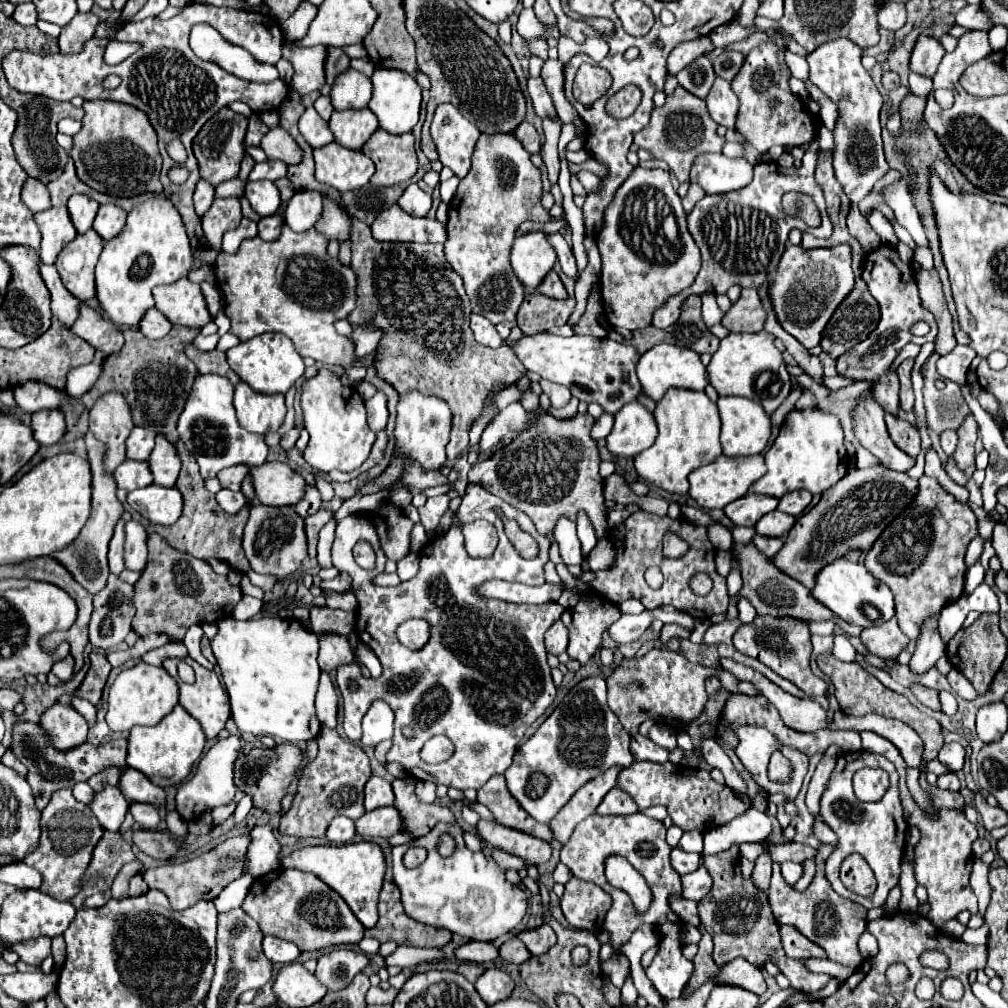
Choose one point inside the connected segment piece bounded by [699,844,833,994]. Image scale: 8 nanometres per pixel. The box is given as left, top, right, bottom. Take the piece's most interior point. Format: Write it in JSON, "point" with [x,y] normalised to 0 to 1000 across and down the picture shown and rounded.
{"point":[732,908]}

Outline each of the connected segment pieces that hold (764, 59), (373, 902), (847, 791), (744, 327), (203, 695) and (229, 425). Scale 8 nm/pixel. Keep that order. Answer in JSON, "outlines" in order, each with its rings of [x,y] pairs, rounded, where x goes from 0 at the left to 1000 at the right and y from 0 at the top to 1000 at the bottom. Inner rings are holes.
{"outlines":[[[[757,42],[751,48],[747,48],[733,73],[727,77],[725,85],[727,91],[733,97],[733,113],[729,121],[729,129],[745,143],[749,145],[755,153],[759,153],[765,145],[773,143],[779,147],[787,145],[799,145],[805,141],[809,133],[809,123],[807,123],[807,113],[799,107],[799,103],[789,97],[789,93],[783,89],[783,69],[777,60],[777,48],[769,46],[769,42]],[[771,97],[773,103],[769,107],[763,107],[763,99]]],[[[354,835],[354,837],[338,837],[338,839],[303,839],[285,849],[285,861],[295,861],[301,865],[313,867],[326,881],[330,881],[350,903],[350,907],[358,913],[362,921],[370,921],[374,917],[376,905],[376,885],[382,869],[382,851],[378,841],[372,835]]],[[[858,744],[852,746],[838,746],[832,750],[830,762],[826,764],[820,782],[816,786],[814,792],[814,808],[818,812],[818,817],[830,827],[832,835],[830,841],[826,843],[826,847],[820,853],[820,873],[824,875],[826,883],[854,899],[858,899],[860,903],[876,899],[880,893],[882,883],[892,875],[892,867],[894,867],[894,851],[896,851],[896,841],[898,841],[898,823],[900,823],[900,815],[896,810],[896,800],[892,796],[892,786],[890,786],[890,764],[888,760],[874,748],[862,748]],[[854,762],[874,762],[882,768],[884,772],[884,782],[880,784],[880,788],[870,794],[870,796],[854,796],[850,794],[850,790],[846,788],[846,780],[844,780],[844,772],[850,764]],[[844,845],[852,845],[858,855],[864,859],[868,871],[870,871],[870,883],[864,889],[852,889],[846,887],[844,883],[840,883],[834,873],[832,873],[832,861],[834,855],[840,847]]],[[[737,286],[731,300],[725,302],[715,321],[725,329],[753,329],[757,327],[759,310],[749,286]]],[[[184,651],[184,653],[166,653],[166,655],[162,657],[162,663],[164,663],[164,665],[176,675],[176,679],[178,679],[178,698],[199,718],[199,722],[201,722],[201,726],[203,726],[205,732],[213,732],[213,730],[221,724],[223,714],[229,710],[229,706],[227,706],[227,692],[225,692],[219,677],[217,677],[217,673],[215,673],[215,669],[213,669],[211,665],[205,665],[205,663],[201,663],[201,661],[195,661],[195,657],[191,657],[191,653],[188,653],[188,651]],[[178,655],[186,657],[186,659],[193,665],[195,675],[193,675],[191,679],[184,679],[184,677],[178,675],[178,671],[176,671],[176,657],[178,657]]],[[[195,371],[191,387],[184,399],[184,407],[178,415],[176,429],[188,450],[195,456],[201,474],[213,474],[217,466],[235,460],[257,462],[265,454],[265,440],[261,433],[241,427],[235,419],[231,405],[231,381],[215,371]]]]}

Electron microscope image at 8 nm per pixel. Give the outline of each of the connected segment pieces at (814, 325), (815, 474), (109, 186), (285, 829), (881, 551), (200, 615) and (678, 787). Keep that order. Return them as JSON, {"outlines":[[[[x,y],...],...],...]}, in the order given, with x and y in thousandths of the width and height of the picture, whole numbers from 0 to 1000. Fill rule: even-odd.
{"outlines":[[[[834,242],[834,244],[826,244],[826,246],[811,246],[811,248],[797,248],[795,244],[785,244],[779,248],[771,272],[763,278],[767,306],[771,310],[775,323],[785,333],[789,333],[799,345],[807,345],[813,341],[814,329],[816,329],[818,321],[822,319],[824,312],[846,286],[848,274],[844,268],[844,256],[846,256],[846,246],[842,242]],[[807,288],[813,288],[811,315],[807,315],[805,319],[789,317],[793,313],[803,313],[805,306],[809,304]]],[[[811,405],[787,407],[781,411],[773,433],[759,450],[761,470],[757,470],[745,488],[775,494],[787,486],[803,486],[805,490],[814,490],[824,484],[842,466],[840,448],[836,442],[836,427],[826,411],[813,409]]],[[[88,99],[82,103],[82,127],[72,135],[70,157],[78,179],[96,190],[112,196],[132,196],[146,190],[162,190],[158,181],[160,153],[156,133],[148,117],[134,105],[106,99]]],[[[318,724],[314,730],[316,748],[311,756],[307,756],[297,772],[295,772],[295,786],[291,792],[289,802],[279,810],[277,825],[287,829],[322,829],[324,819],[336,808],[354,813],[362,808],[360,802],[360,780],[368,770],[366,752],[356,738],[350,738],[334,728],[334,724]]],[[[916,470],[906,498],[880,522],[862,546],[858,562],[884,583],[888,591],[888,611],[904,635],[910,633],[912,621],[922,609],[932,609],[936,601],[953,591],[959,569],[957,548],[969,532],[969,522],[969,512],[961,500],[953,500],[930,474]]],[[[154,528],[148,530],[148,554],[140,573],[134,577],[132,601],[136,605],[132,613],[132,625],[138,631],[148,629],[166,629],[174,635],[184,631],[184,625],[189,619],[217,617],[231,609],[233,599],[239,595],[239,583],[225,577],[223,571],[211,567],[211,563],[184,548],[172,546],[160,532]]],[[[630,756],[624,762],[618,762],[612,780],[630,792],[634,804],[646,802],[650,798],[658,798],[664,802],[664,810],[670,819],[679,825],[711,821],[721,817],[731,808],[737,808],[743,800],[739,800],[723,780],[711,778],[705,768],[697,762],[678,762],[666,756],[652,758],[652,756]]]]}

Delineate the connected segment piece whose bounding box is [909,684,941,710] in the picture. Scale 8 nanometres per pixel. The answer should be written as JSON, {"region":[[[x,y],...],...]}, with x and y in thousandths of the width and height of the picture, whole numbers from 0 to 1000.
{"region":[[[904,679],[902,681],[904,687],[908,688],[908,692],[918,698],[920,702],[926,702],[926,704],[934,704],[934,698],[932,698],[932,692],[930,692],[930,685],[924,685],[920,681],[914,681],[914,679]]]}

